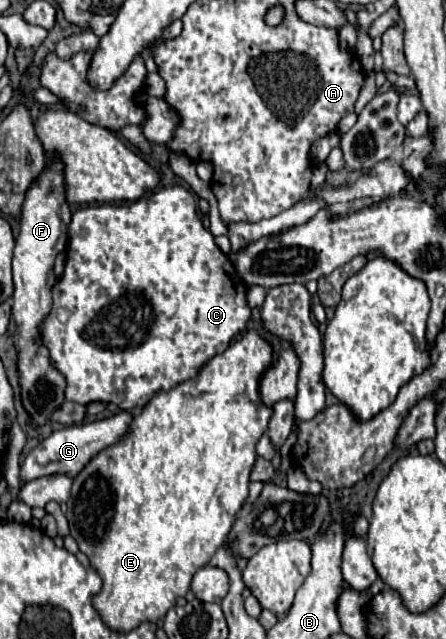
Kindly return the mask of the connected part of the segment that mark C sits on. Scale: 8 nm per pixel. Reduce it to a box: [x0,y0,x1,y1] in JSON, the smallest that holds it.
[43,185,251,411]

